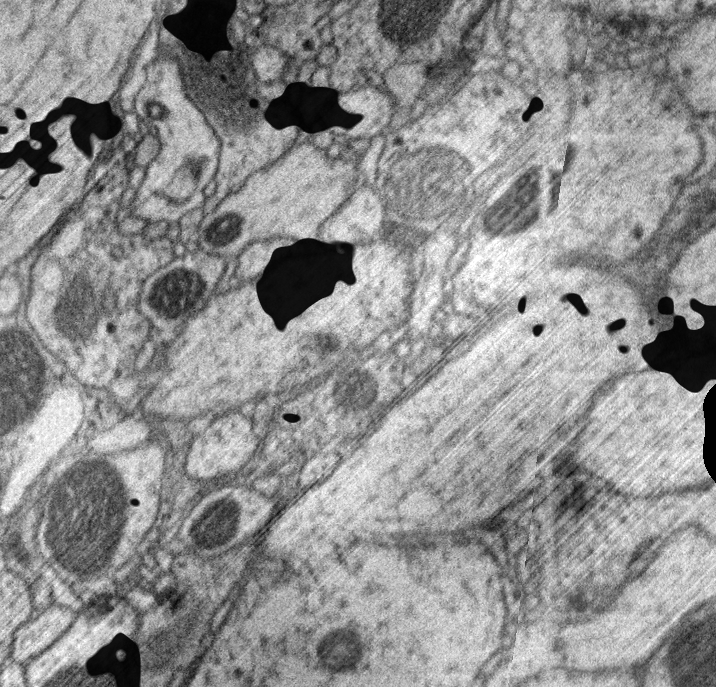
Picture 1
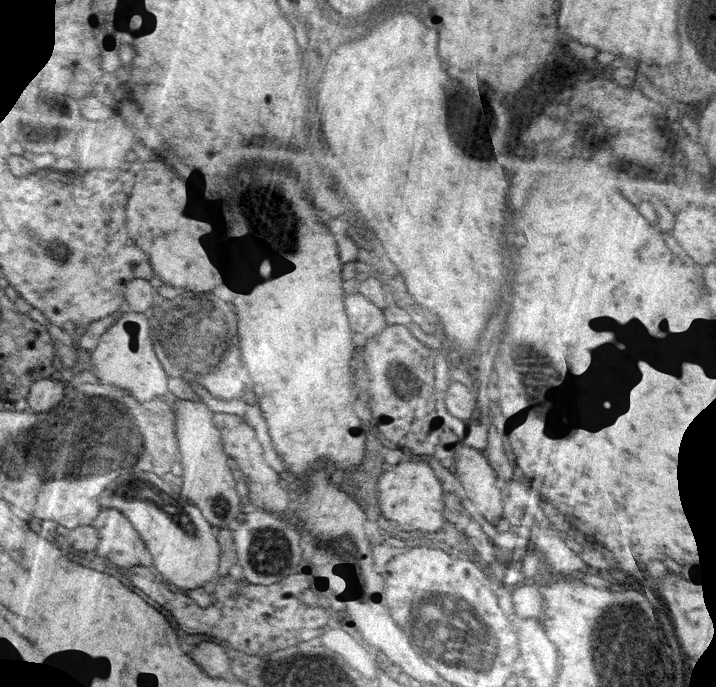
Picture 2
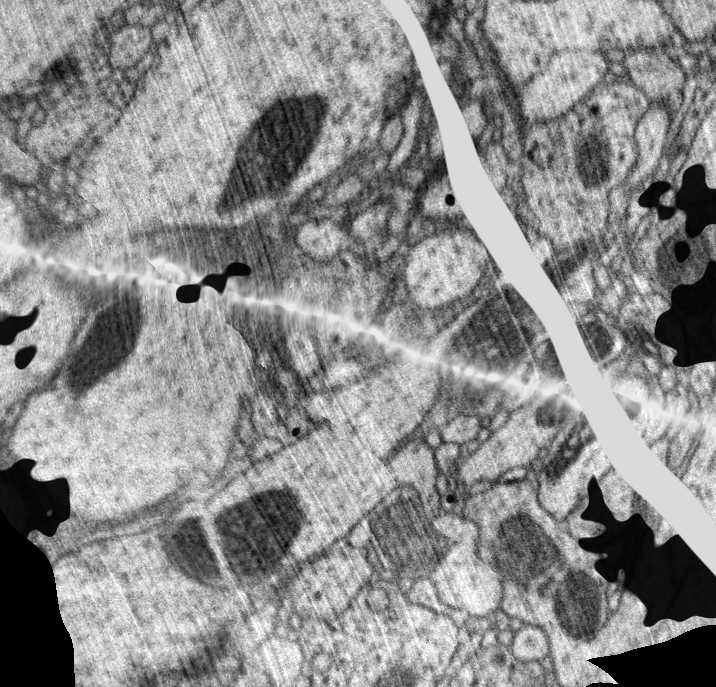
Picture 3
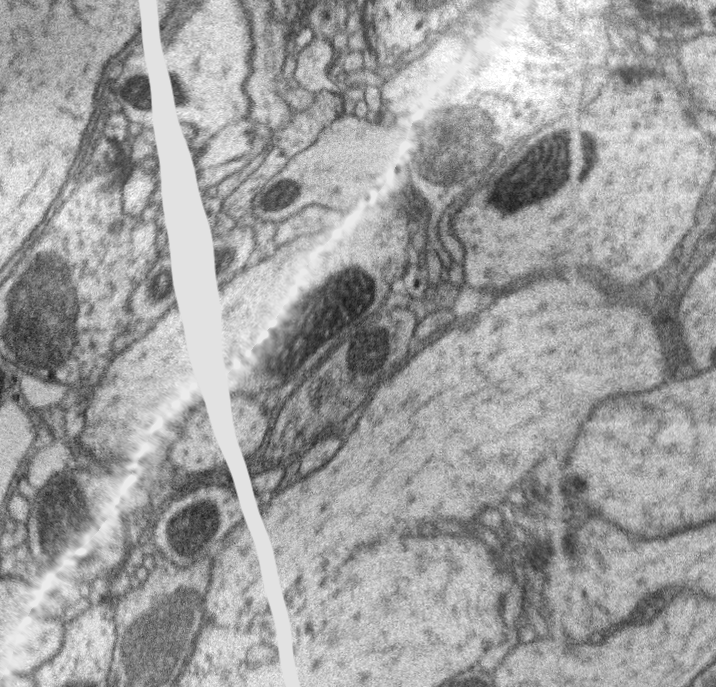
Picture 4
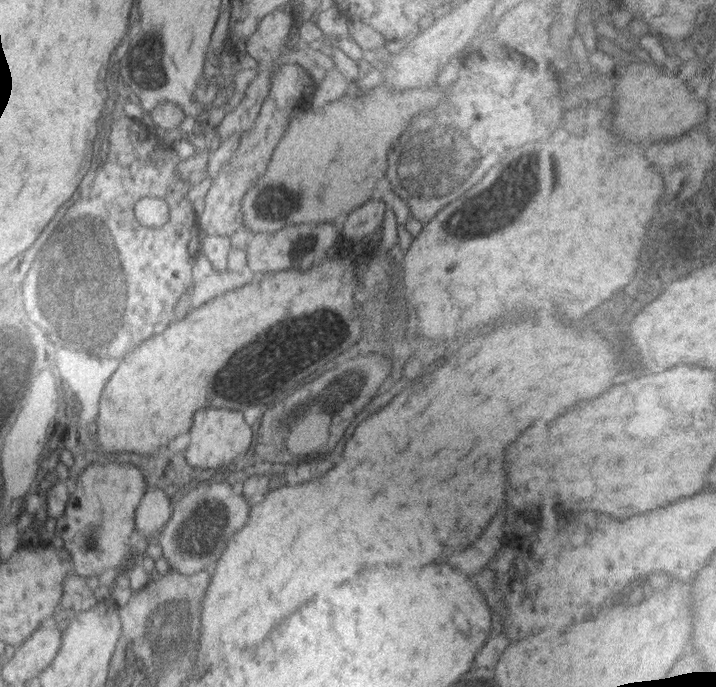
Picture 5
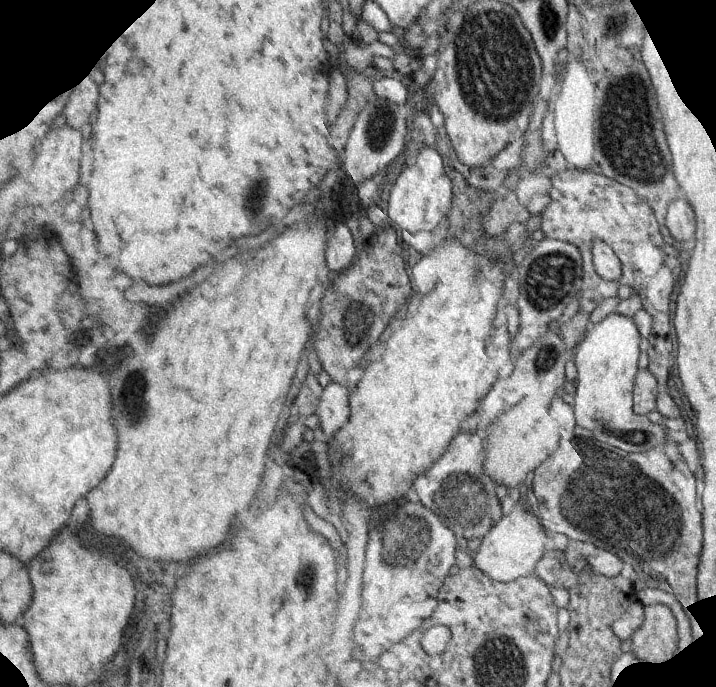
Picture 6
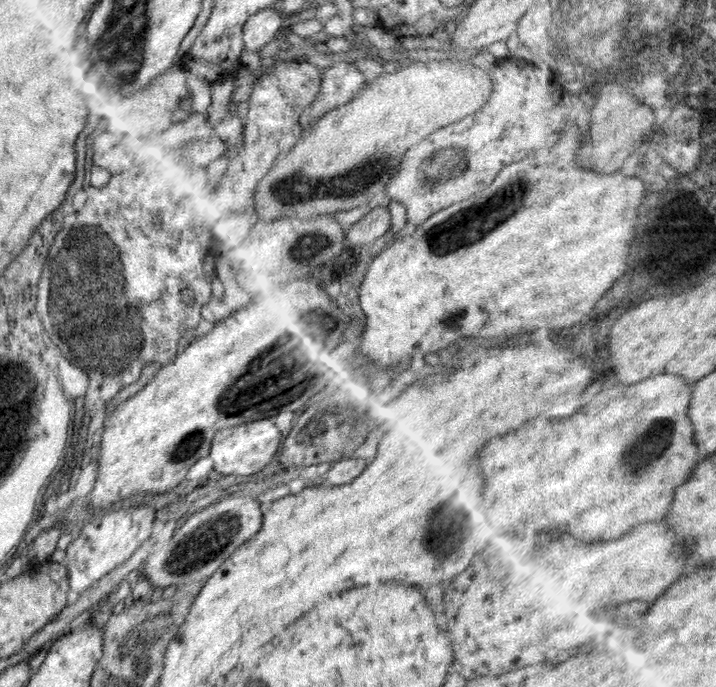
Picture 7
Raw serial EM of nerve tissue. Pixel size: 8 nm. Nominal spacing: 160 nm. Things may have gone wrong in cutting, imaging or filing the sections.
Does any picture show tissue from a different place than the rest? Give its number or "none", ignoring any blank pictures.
none

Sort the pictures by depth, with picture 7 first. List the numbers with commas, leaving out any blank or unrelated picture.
7, 5, 4, 1, 6, 2, 3

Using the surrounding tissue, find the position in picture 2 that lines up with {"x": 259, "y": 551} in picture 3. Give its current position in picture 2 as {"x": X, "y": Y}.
{"x": 238, "y": 186}

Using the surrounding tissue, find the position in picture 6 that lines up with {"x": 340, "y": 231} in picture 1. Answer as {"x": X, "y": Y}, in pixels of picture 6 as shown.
{"x": 446, "y": 455}

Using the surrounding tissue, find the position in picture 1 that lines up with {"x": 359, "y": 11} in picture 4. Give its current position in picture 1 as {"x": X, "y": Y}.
{"x": 325, "y": 24}

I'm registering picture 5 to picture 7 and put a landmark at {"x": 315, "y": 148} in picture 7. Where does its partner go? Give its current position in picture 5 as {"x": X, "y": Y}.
{"x": 320, "y": 147}

